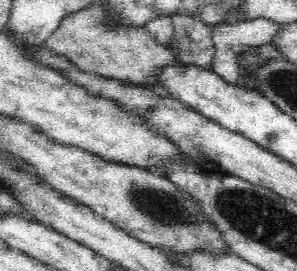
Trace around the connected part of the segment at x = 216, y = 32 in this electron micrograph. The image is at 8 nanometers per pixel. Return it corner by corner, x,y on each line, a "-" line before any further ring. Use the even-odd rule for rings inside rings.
264,17
222,21
208,25
210,38
215,47
211,69
230,85
239,85
241,83
240,47
260,47
270,44
272,35
278,31
278,28
279,23

